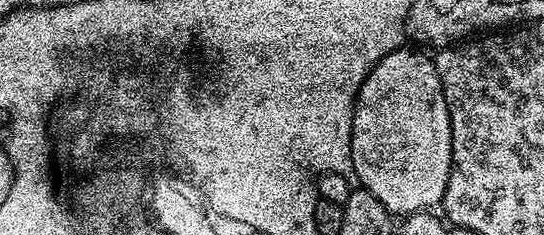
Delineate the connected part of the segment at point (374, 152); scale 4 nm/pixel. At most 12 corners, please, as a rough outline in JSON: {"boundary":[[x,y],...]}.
{"boundary":[[410,47],[353,104],[352,176],[404,219],[445,199],[451,119]]}

